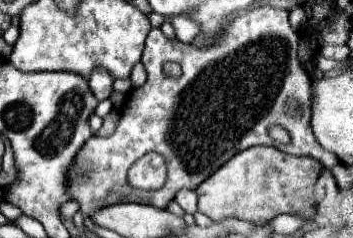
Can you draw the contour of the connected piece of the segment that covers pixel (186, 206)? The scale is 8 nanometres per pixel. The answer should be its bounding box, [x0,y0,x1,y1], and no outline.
[175,190,197,214]

